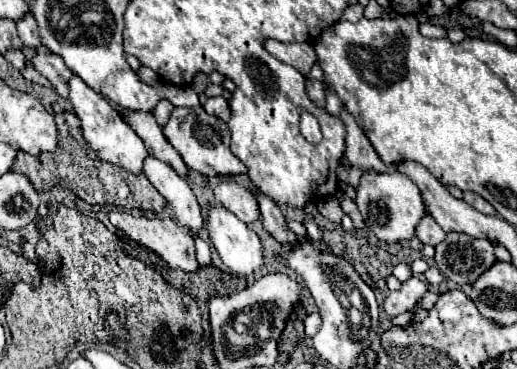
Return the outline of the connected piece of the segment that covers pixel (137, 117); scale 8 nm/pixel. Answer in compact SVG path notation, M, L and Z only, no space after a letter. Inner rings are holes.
M132 112L130 116L124 116L124 120L134 128L134 132L144 140L148 146L148 152L154 154L156 158L168 162L178 174L186 176L188 166L180 158L180 154L166 142L162 128L156 124L152 112Z

